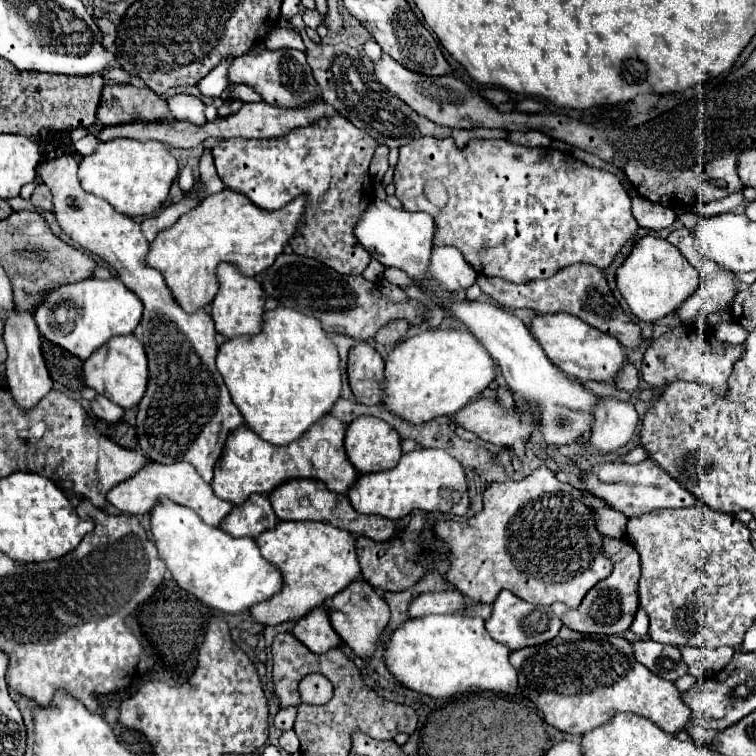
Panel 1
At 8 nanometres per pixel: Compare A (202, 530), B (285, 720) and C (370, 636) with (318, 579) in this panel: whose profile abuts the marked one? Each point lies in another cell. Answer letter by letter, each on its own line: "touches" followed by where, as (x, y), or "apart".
A: touches (278, 570)
B: apart
C: touches (341, 590)

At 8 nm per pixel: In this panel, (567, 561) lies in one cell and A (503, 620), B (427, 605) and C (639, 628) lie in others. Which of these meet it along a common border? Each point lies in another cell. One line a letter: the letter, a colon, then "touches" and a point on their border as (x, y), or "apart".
A: touches (519, 597)
B: touches (460, 592)
C: apart

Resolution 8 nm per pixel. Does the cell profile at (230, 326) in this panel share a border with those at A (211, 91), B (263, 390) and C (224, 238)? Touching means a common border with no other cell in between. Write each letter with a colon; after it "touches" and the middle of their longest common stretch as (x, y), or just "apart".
A: apart
B: touches (251, 335)
C: touches (239, 271)

